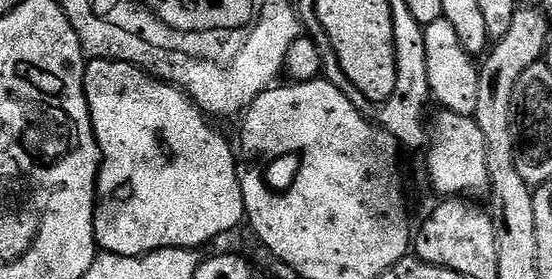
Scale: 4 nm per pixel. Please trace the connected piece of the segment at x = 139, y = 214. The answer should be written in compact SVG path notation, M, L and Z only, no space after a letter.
M95 58L85 68L85 99L101 157L93 231L104 253L139 256L163 248L205 248L220 234L246 221L234 143L232 146L215 127L205 123L205 111L200 110L184 90L146 74L129 62Z

